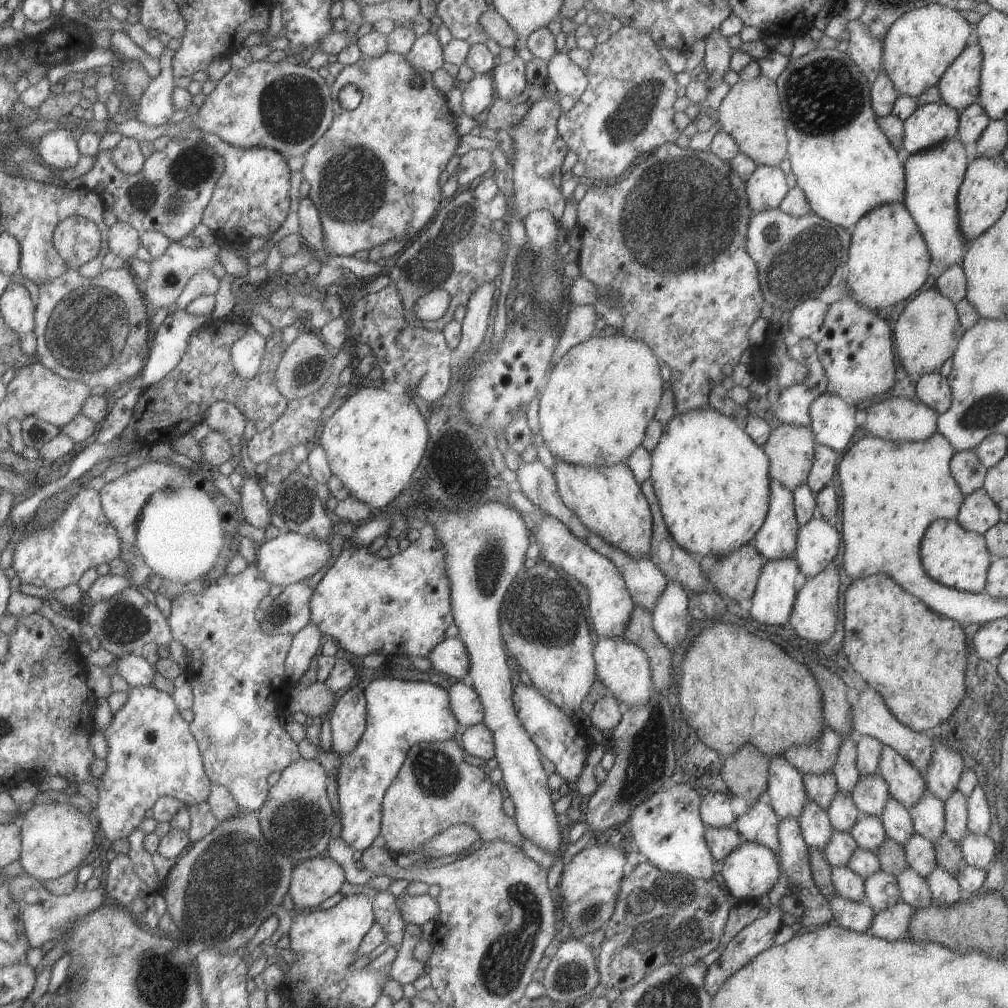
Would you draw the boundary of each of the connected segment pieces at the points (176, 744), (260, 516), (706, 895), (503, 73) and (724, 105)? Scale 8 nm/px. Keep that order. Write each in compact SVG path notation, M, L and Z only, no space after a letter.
M135 686L129 691L129 701L121 712L112 715L104 734L109 742L107 772L102 776L99 791L97 818L110 845L116 840L128 839L135 830L143 827L145 812L152 810L159 798L175 797L187 808L207 802L212 792L212 781L207 775L203 752L191 731L190 723L181 716L177 702L167 692L152 686Z
M243 474L243 476L244 481L240 487L242 512L251 526L265 529L270 524L269 506L259 488L257 479L251 475Z
M649 861L637 863L621 879L614 913L609 917L599 951L595 952L600 982L590 990L590 998L603 997L608 988L628 989L652 970L663 965L691 966L715 949L728 917L729 904L715 879L694 879L681 873L660 871Z
M518 56L506 64L497 63L492 72L497 99L505 100L505 102L519 96L527 84L524 62Z
M759 74L730 86L717 108L717 118L721 130L729 133L737 143L738 152L751 158L757 165L777 167L781 160L788 158L778 88L770 78Z

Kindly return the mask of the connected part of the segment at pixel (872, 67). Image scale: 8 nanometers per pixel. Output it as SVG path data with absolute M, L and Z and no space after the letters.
M857 19L847 21L846 52L871 83L882 70L882 44Z

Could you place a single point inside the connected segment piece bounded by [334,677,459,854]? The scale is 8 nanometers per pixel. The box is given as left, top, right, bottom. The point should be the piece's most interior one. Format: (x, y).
(399, 714)

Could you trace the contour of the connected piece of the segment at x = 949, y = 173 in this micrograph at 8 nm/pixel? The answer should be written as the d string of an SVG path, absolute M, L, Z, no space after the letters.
M975 101L959 112L956 138L902 157L905 181L902 203L921 233L931 261L946 268L950 264L959 263L967 248L958 227L956 211L956 194L968 165L964 145L975 142L989 121L981 105Z

